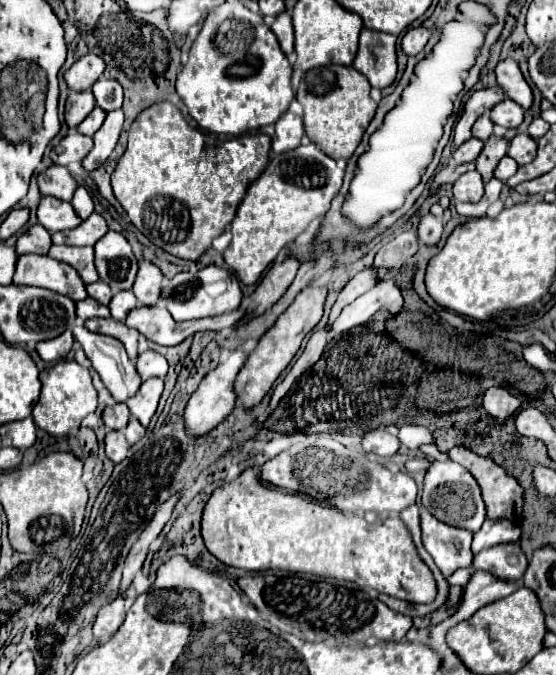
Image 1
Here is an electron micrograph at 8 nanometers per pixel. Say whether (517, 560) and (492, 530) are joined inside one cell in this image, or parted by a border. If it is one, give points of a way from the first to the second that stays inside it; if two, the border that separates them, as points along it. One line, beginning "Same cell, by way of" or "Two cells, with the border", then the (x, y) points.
Two cells, with the border (474, 554), (479, 553), (479, 551), (482, 551), (483, 549), (488, 549), (489, 547), (500, 545), (501, 543), (520, 542)

